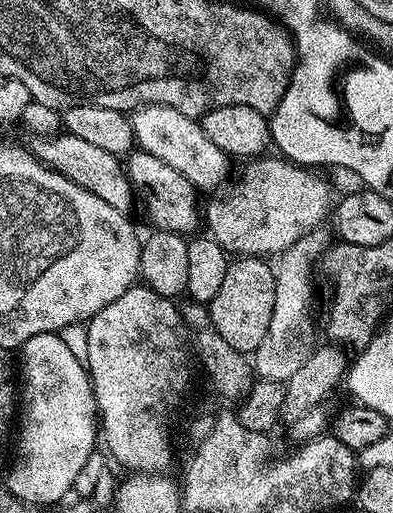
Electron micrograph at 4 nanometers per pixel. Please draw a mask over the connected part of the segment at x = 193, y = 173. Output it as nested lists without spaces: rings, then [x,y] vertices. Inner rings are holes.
[[[141,106],[131,111],[130,119],[135,145],[150,156],[158,156],[162,164],[170,164],[174,172],[182,172],[199,191],[211,191],[212,184],[223,178],[230,163],[229,155],[207,138],[197,119],[188,118],[169,106]]]

